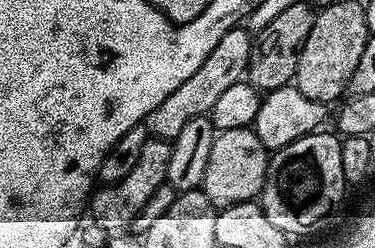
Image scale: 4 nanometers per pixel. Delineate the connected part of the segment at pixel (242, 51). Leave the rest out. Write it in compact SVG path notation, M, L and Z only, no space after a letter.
M238 25L227 33L215 44L215 49L207 53L207 61L167 97L153 112L149 114L147 126L156 138L175 140L179 132L187 126L187 121L195 121L200 115L208 116L210 109L215 105L215 100L221 96L231 85L242 82L249 70L249 55L253 51L254 36L244 26Z

